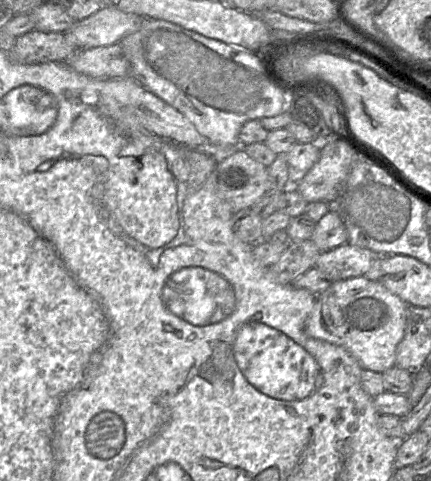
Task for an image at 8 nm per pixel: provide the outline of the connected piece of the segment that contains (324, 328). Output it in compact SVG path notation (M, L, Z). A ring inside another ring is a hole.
M364 275L339 280L316 295L305 332L312 338L343 347L363 368L382 373L395 366L396 349L405 333L407 307L381 283Z

